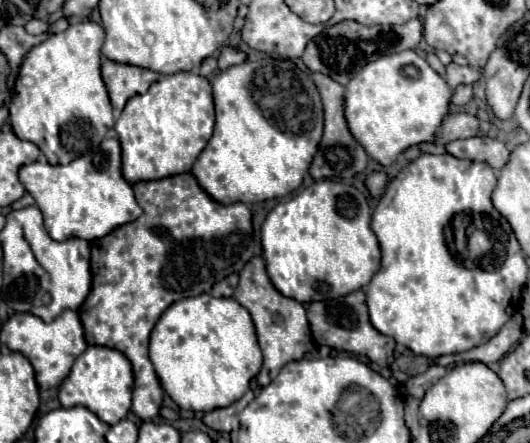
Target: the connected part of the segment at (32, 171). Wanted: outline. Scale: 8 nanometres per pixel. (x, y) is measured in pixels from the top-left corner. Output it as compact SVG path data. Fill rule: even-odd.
M104 139L96 151L90 151L64 167L50 165L48 161L24 165L20 169L20 181L36 199L36 205L44 215L46 231L54 241L64 241L68 237L80 237L86 241L100 239L112 229L142 215L130 183L120 173L118 139Z

